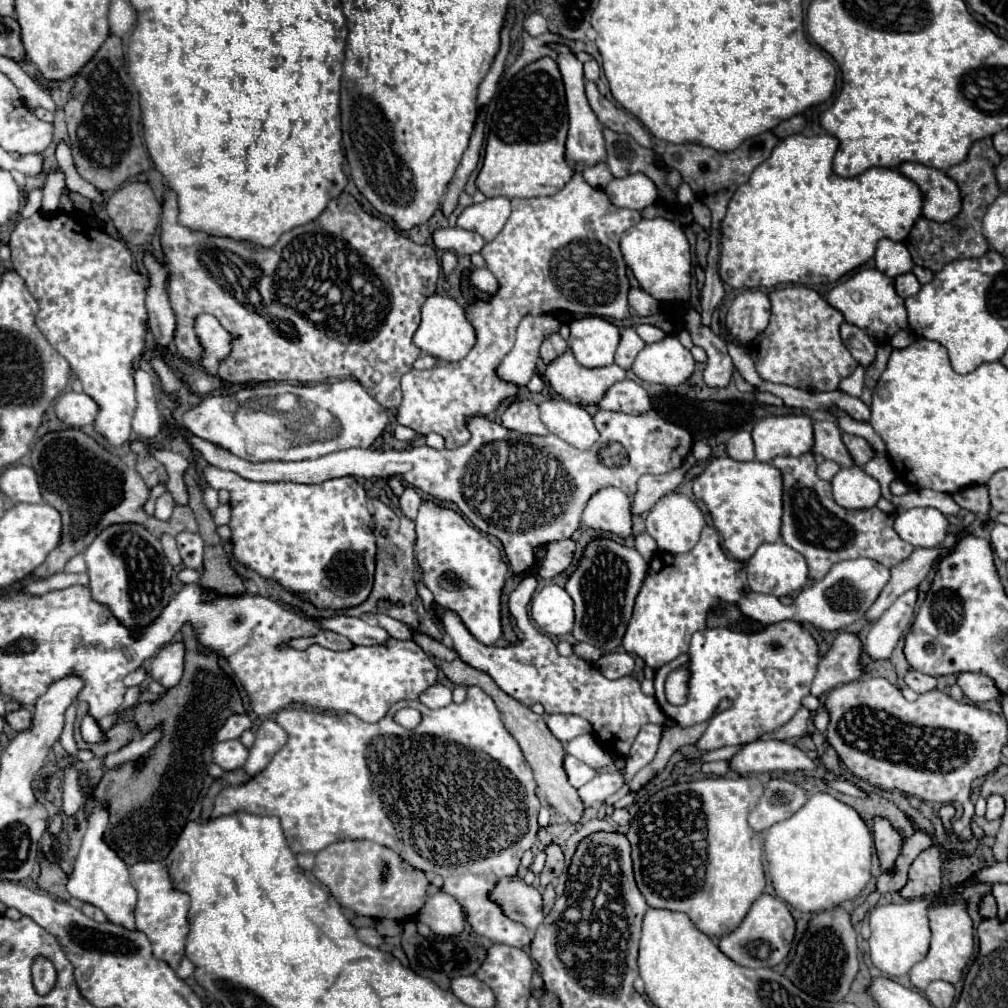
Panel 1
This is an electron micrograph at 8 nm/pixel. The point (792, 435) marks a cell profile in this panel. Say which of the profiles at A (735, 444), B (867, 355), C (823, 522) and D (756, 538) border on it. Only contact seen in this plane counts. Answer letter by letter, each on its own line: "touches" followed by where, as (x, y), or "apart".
A: touches (753, 445)
B: apart
C: touches (790, 455)
D: touches (763, 461)

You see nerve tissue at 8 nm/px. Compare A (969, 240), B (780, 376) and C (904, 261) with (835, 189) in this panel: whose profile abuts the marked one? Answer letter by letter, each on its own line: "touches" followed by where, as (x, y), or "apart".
A: touches (912, 227)
B: touches (790, 283)
C: touches (886, 238)

